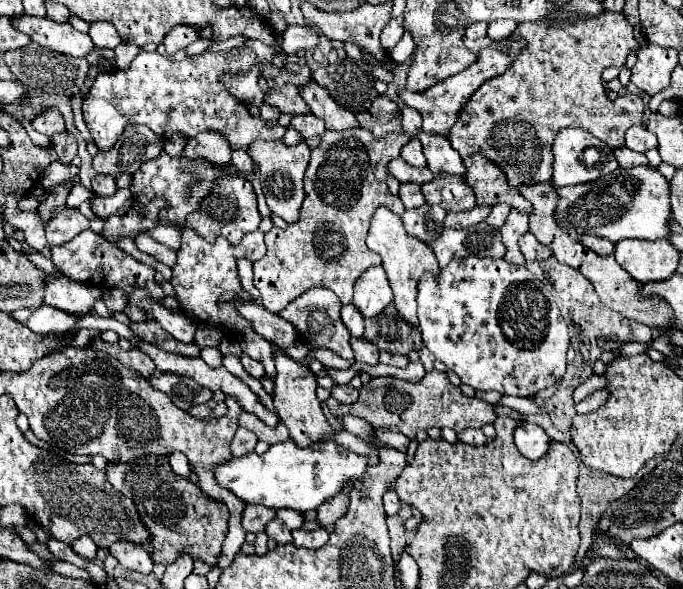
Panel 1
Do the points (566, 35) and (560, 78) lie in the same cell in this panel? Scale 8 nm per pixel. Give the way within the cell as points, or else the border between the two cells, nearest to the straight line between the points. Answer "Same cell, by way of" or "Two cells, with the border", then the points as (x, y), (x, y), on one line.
Same cell, by way of (565, 57)

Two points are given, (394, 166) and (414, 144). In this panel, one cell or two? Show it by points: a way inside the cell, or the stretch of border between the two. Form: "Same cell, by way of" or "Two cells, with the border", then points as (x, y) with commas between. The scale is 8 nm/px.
Two cells, with the border (400, 157), (406, 160), (408, 164), (411, 164), (416, 168), (422, 169), (428, 167)

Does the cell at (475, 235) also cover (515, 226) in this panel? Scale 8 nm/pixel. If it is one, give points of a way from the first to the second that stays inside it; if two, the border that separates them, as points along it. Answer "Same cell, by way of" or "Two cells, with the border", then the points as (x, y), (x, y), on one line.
Two cells, with the border (500, 229), (502, 235), (502, 242), (504, 242), (507, 248), (505, 258)

